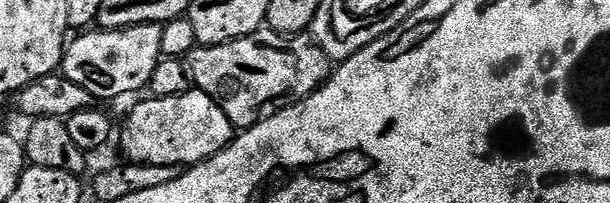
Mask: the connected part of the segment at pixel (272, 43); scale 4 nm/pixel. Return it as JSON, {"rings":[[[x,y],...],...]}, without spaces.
{"rings":[[[262,27],[251,35],[222,45],[202,45],[193,49],[188,55],[187,64],[189,78],[193,80],[194,86],[215,99],[215,103],[219,103],[223,115],[227,115],[227,119],[237,131],[255,127],[263,119],[291,107],[304,97],[311,96],[331,76],[331,59],[312,36],[276,33],[268,27]]]}

